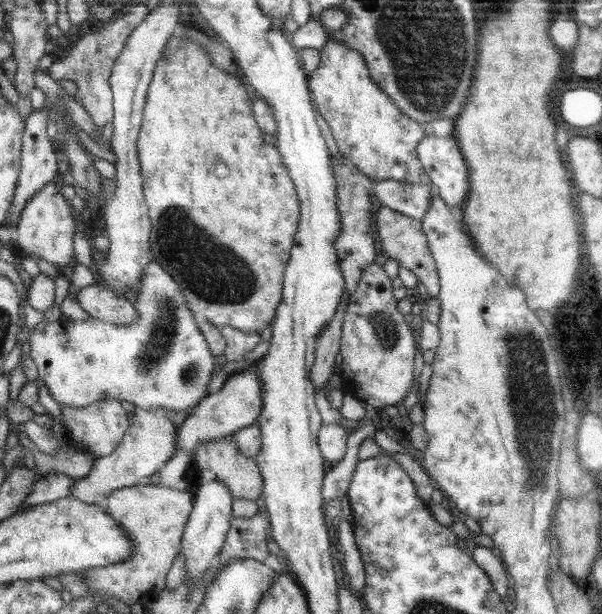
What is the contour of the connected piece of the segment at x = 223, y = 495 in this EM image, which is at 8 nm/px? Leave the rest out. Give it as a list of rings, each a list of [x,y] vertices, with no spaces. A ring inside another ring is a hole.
[[[199,481],[195,494],[195,504],[183,535],[183,555],[186,574],[193,579],[201,579],[221,562],[221,551],[232,525],[232,492],[221,481]]]

